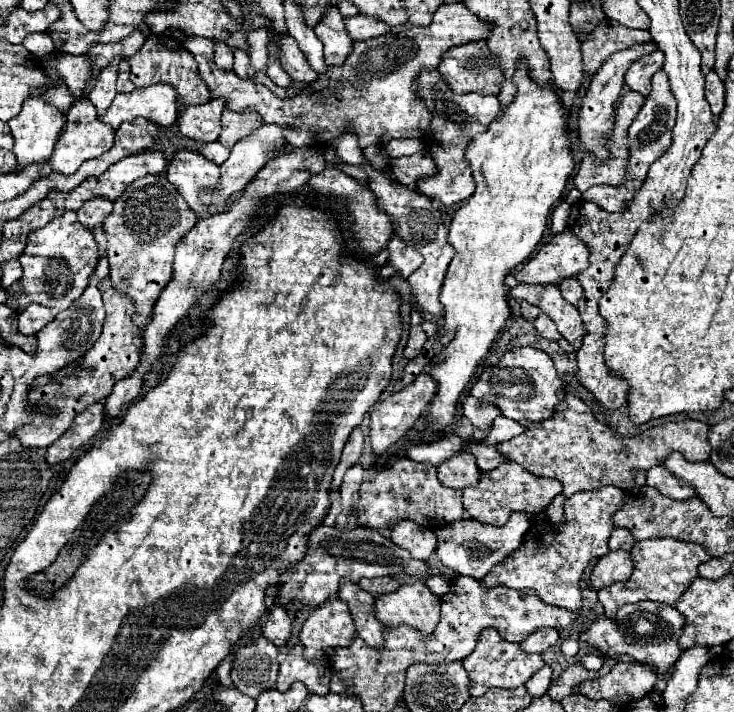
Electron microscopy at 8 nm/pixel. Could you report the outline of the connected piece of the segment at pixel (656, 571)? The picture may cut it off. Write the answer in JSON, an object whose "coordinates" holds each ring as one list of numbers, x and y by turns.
{"coordinates":[[647,539,635,543,631,549,631,557,635,561,633,577,623,583,613,583,609,587,603,587,599,591,599,601,605,607,607,617,615,617,617,609,627,603,639,603,639,601,659,601,665,605,675,605,683,591,691,585,691,581,697,577,697,567,711,559,711,555,697,543,677,541,677,539]]}

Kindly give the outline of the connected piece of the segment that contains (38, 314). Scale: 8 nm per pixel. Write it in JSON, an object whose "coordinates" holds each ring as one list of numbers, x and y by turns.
{"coordinates":[[37,303,25,307,25,309,19,313,19,317,17,317,17,321,19,321,19,331,21,331,23,335,35,335,37,331,41,331,41,329,43,329,47,323,51,323,53,319,55,319,55,313,53,313,51,309,47,309,47,307,37,305]]}

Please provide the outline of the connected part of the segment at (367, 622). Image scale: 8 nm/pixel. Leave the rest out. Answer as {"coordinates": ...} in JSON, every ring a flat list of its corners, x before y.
{"coordinates":[[341,581,339,587,339,599,343,599,349,605,349,613,355,621,357,635,371,647,381,647,383,645,383,625,375,619,373,611,373,601,365,601,363,589,357,583]]}

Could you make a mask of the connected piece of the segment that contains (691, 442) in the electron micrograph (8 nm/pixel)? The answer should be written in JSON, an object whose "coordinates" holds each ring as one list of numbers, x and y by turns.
{"coordinates":[[567,395,553,411,553,417,541,423,523,421,521,425,525,427,525,433,501,443,497,449,535,477,557,479,563,485,563,497,571,497,579,491,593,491,603,485,613,485,623,491,641,487,645,485,647,469,661,465,673,451,679,451,687,461,705,461,711,453,707,441,709,425,701,421,685,419,651,427,635,437,619,437,615,429,599,423,575,395]]}

